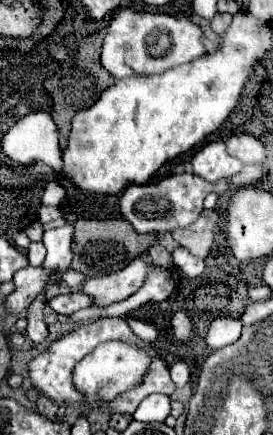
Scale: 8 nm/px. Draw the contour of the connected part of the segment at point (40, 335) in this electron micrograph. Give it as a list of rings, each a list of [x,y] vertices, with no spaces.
[[[40,294],[40,296],[32,302],[32,306],[30,306],[30,316],[28,316],[28,330],[26,330],[26,334],[28,334],[28,338],[32,340],[34,346],[42,344],[42,342],[46,340],[46,336],[48,336],[48,328],[46,328],[46,324],[42,322],[42,306],[44,306],[44,302],[46,302],[46,298],[44,298],[44,294]]]

